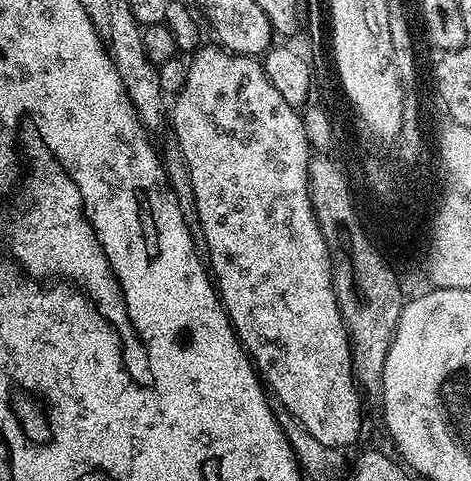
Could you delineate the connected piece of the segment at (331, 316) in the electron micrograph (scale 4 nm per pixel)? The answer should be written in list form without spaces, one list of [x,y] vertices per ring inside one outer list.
[[[198,48],[188,62],[185,85],[176,94],[177,102],[171,105],[171,125],[177,145],[182,149],[190,172],[191,190],[194,192],[197,217],[202,224],[203,235],[206,236],[207,265],[211,270],[221,304],[229,315],[229,321],[237,333],[238,339],[245,346],[258,374],[267,386],[268,392],[274,398],[278,397],[280,408],[297,420],[300,425],[319,443],[329,449],[337,449],[341,445],[349,445],[361,433],[361,401],[360,396],[345,397],[345,377],[347,381],[347,366],[351,361],[351,346],[345,331],[345,320],[337,306],[337,296],[333,290],[333,260],[329,258],[329,248],[319,229],[319,223],[313,214],[313,204],[309,198],[309,159],[311,146],[304,133],[302,114],[294,106],[287,104],[283,95],[271,87],[271,79],[267,79],[265,66],[257,57],[245,57],[242,53],[231,53],[228,49]]]

